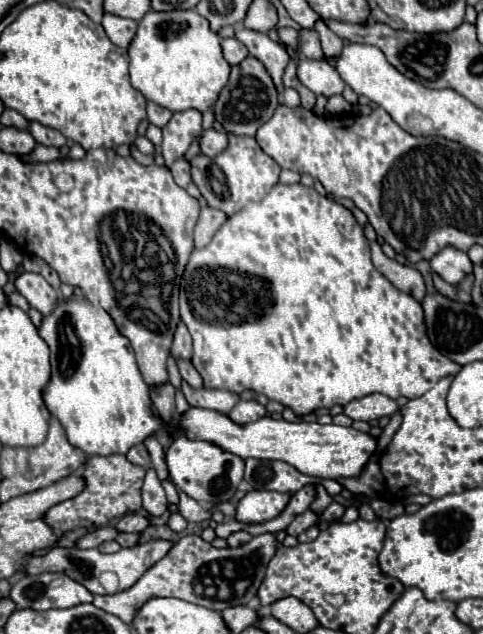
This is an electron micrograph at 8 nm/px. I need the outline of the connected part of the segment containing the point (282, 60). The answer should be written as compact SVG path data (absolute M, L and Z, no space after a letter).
M245 27L235 29L235 39L239 39L249 49L249 53L253 57L257 57L267 67L267 71L271 73L271 77L277 85L277 91L281 95L283 93L281 77L283 77L283 71L289 63L287 51L277 41L273 41L267 33L251 31L251 29L245 29Z

